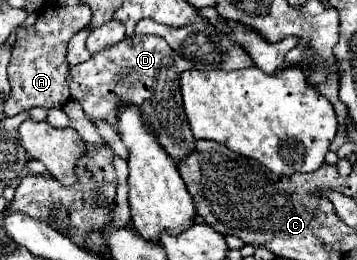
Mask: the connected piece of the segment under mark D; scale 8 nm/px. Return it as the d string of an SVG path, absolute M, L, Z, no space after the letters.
M146 34L130 36L120 44L94 54L88 62L70 68L70 98L82 106L88 120L104 120L114 130L118 130L118 110L122 106L138 106L144 126L156 134L160 146L178 164L196 148L196 138L192 136L180 98L180 74L188 68L192 68L192 64L178 56L164 38Z

